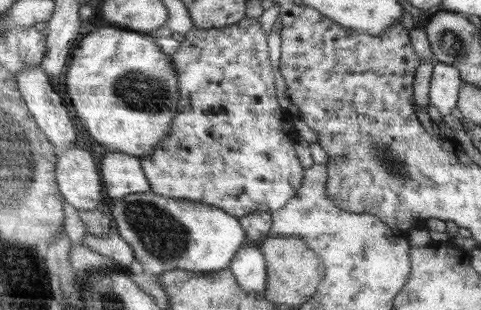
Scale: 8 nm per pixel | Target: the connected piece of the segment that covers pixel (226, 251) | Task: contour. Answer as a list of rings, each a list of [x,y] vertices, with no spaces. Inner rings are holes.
[[[152,191],[133,193],[112,202],[107,213],[113,218],[113,228],[133,248],[136,267],[157,275],[171,270],[223,271],[248,239],[236,216],[206,203],[173,199]]]

